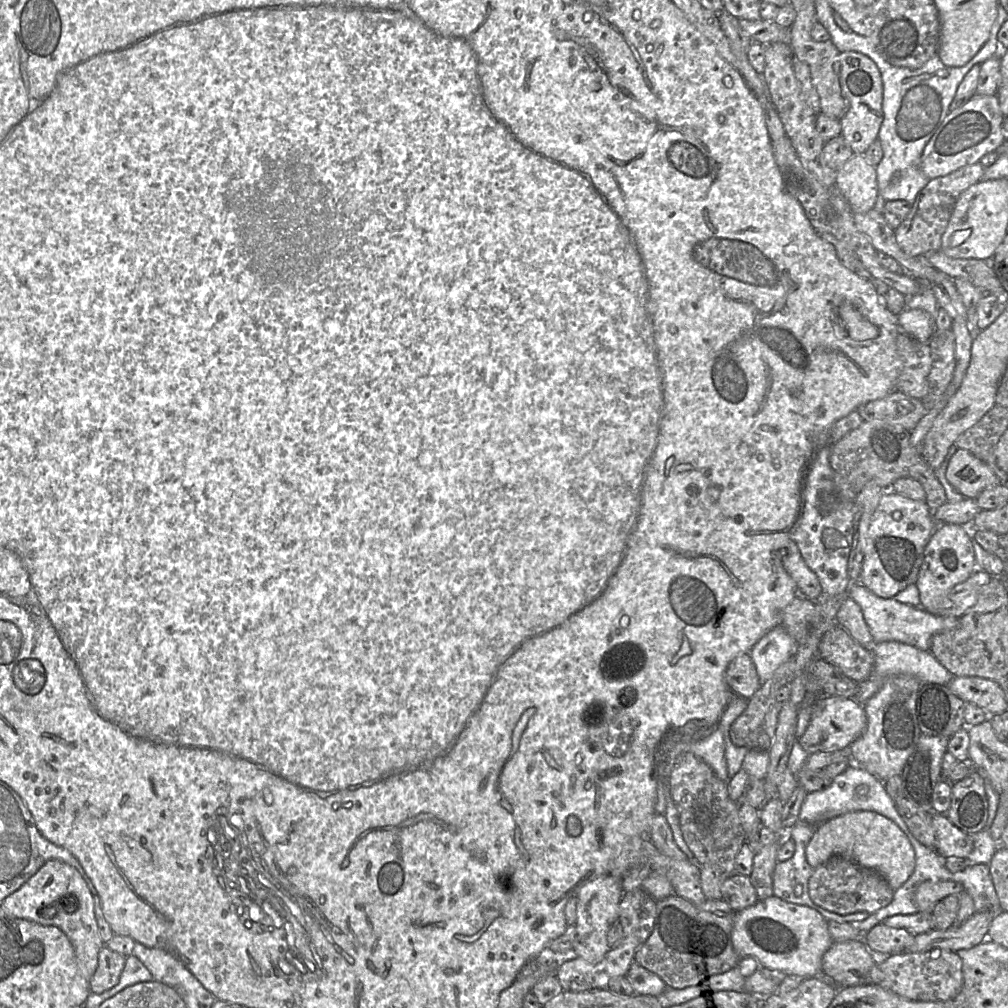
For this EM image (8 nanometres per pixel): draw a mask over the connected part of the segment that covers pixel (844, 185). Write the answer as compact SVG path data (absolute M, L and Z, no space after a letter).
M853 154L836 172L835 187L838 193L847 201L853 213L867 213L875 206L878 197L876 169L866 161L864 155Z

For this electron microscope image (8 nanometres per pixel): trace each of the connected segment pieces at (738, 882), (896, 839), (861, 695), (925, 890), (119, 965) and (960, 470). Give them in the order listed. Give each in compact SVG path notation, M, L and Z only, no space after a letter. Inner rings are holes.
M734 872L723 881L722 899L736 912L755 904L758 896L750 877Z
M872 811L848 812L817 825L806 846L806 859L813 868L825 863L834 855L840 855L859 865L873 869L882 875L893 890L900 888L915 869L915 851L905 833L890 819Z
M896 641L875 643L871 652L874 657L873 670L866 680L858 683L858 692L854 698L862 705L874 696L882 687L884 681L891 676L911 675L918 678L922 683L937 683L940 685L947 685L954 677L930 651L921 650L908 644Z
M927 880L917 885L914 891L914 902L919 912L932 912L936 904L950 895L964 892L963 885L950 880Z
M104 945L98 957L98 966L90 979L90 990L100 994L114 987L120 979L126 964L126 957Z
M960 448L949 459L945 475L959 493L971 499L976 499L984 490L1001 484L985 462Z

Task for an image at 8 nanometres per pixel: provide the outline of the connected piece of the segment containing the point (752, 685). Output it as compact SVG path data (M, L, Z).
M741 653L729 663L725 679L734 694L745 699L751 698L761 684L749 653Z

